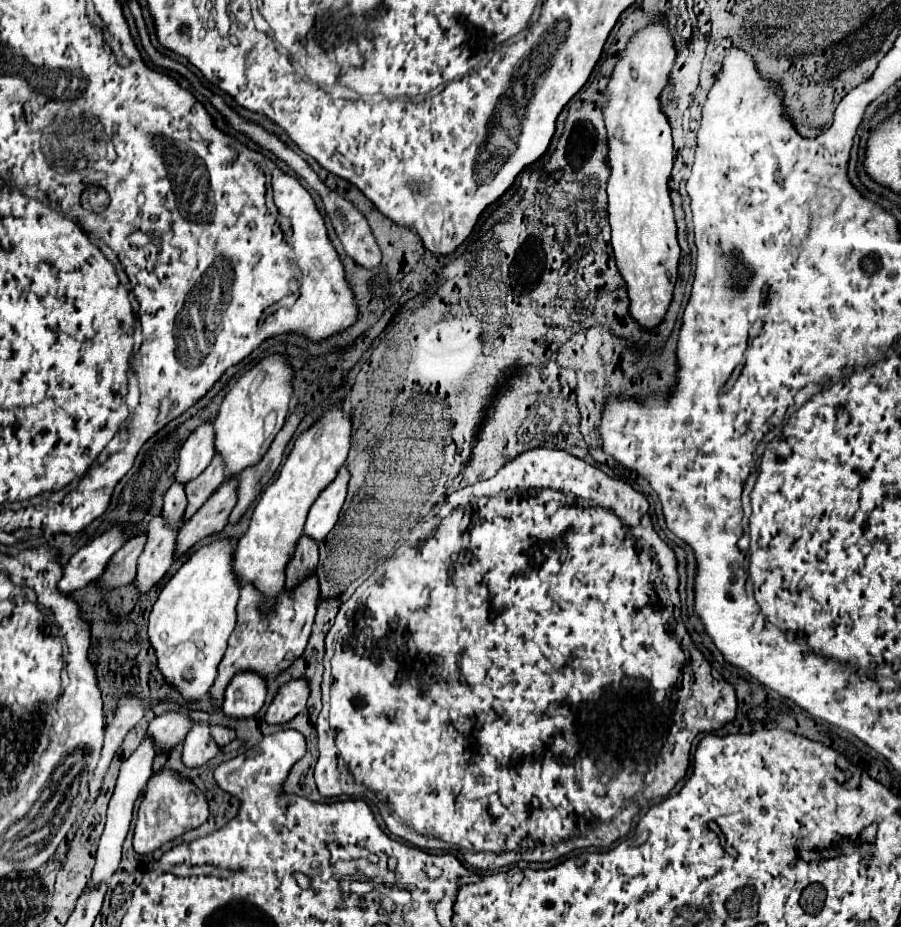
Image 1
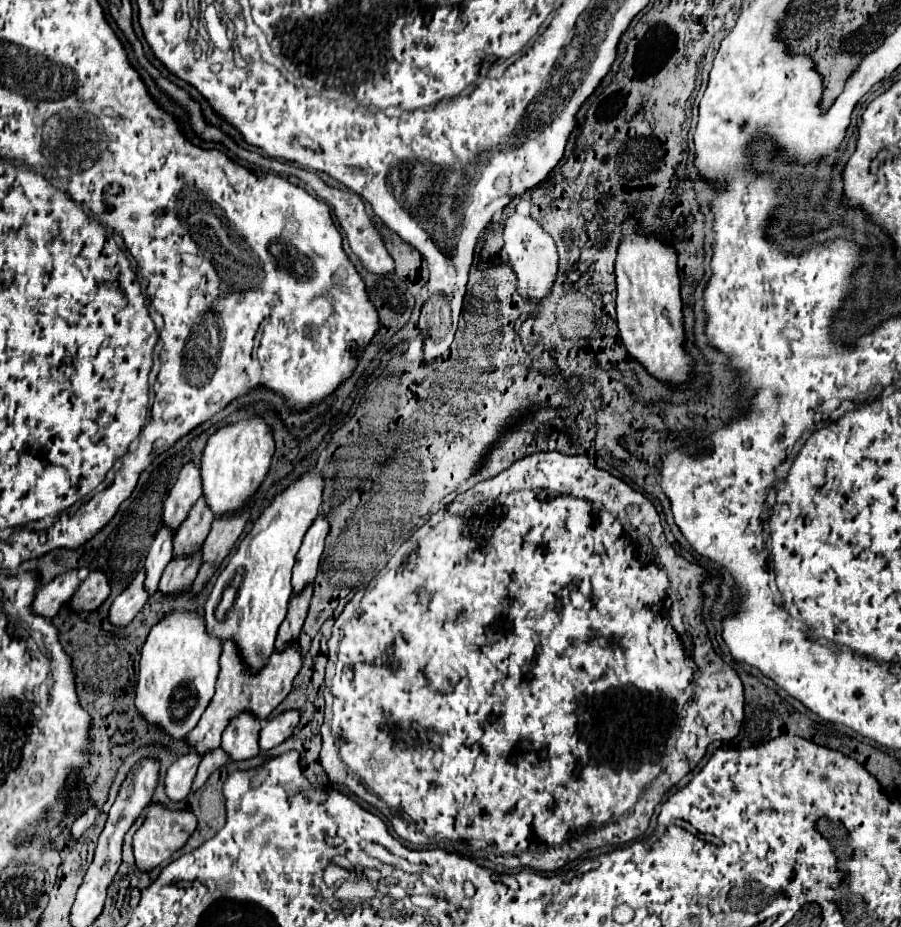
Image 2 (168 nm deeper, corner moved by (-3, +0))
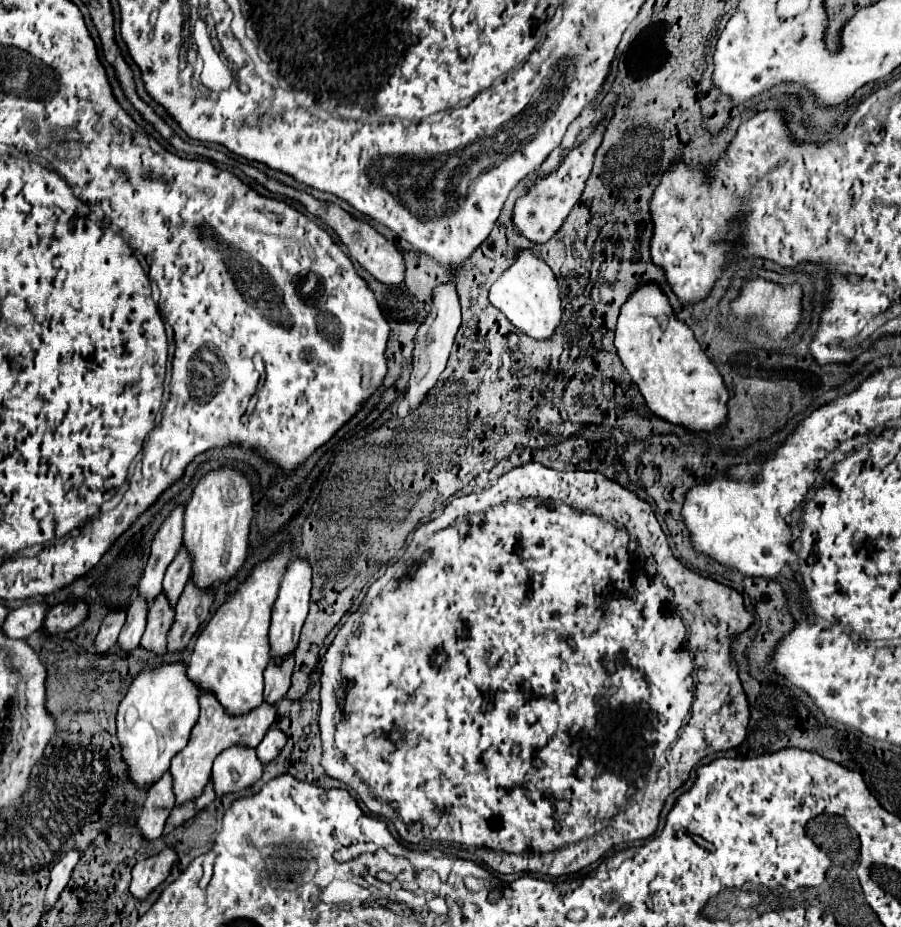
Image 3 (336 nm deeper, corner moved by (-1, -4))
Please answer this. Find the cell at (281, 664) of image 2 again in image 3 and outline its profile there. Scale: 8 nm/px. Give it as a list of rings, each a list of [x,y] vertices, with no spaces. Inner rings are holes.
[[[204,692],[200,698],[202,710],[200,710],[200,718],[192,730],[190,742],[184,750],[180,750],[180,754],[176,754],[172,758],[170,764],[170,772],[174,776],[174,794],[176,794],[176,804],[182,804],[190,798],[196,798],[202,792],[202,786],[208,782],[210,774],[212,774],[212,762],[214,758],[226,750],[228,746],[234,744],[246,744],[246,746],[258,746],[260,740],[264,738],[266,730],[272,726],[272,722],[276,720],[276,706],[262,702],[260,706],[256,706],[254,710],[246,712],[246,714],[230,714],[216,698],[212,692]]]

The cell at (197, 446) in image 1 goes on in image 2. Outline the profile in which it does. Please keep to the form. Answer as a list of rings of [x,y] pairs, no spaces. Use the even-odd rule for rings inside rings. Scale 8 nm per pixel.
[[[188,462],[174,488],[170,490],[166,502],[164,502],[164,526],[168,526],[172,532],[178,530],[180,522],[188,518],[188,512],[196,504],[196,500],[202,496],[202,480],[200,470],[192,462]]]

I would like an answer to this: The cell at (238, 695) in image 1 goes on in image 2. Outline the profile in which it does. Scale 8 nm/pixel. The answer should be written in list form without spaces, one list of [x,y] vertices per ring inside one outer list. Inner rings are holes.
[[[240,714],[234,718],[228,728],[222,734],[222,750],[228,754],[232,762],[250,760],[258,756],[258,732],[260,732],[260,720],[252,714]]]

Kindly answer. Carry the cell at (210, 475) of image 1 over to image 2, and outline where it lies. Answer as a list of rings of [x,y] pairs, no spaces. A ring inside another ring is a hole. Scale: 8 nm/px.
[[[200,498],[192,512],[188,514],[186,522],[182,522],[182,526],[178,528],[176,536],[174,536],[174,552],[172,558],[180,558],[180,556],[192,556],[200,550],[204,538],[210,532],[210,524],[212,524],[212,512],[206,506],[204,498]]]

